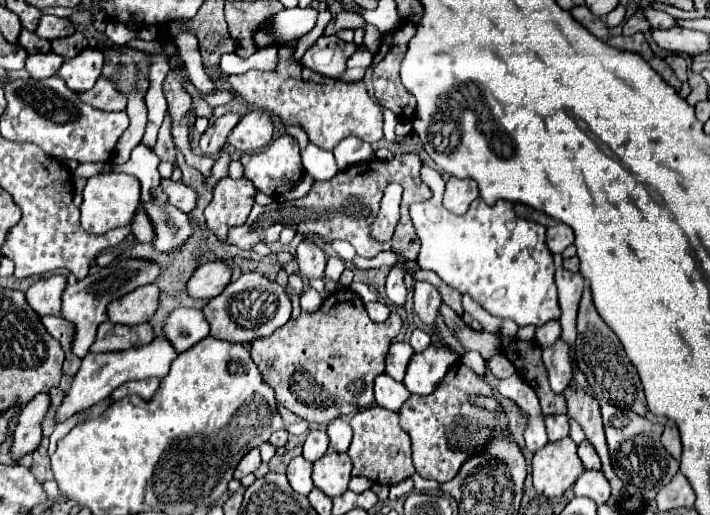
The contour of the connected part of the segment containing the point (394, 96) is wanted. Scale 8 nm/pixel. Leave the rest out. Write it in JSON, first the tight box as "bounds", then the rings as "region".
{"bounds":[372,24,416,120],"region":[[[404,24],[390,40],[382,42],[372,62],[376,96],[398,116],[398,120],[412,120],[416,114],[416,98],[412,98],[400,82],[400,62],[414,32],[414,24]]]}

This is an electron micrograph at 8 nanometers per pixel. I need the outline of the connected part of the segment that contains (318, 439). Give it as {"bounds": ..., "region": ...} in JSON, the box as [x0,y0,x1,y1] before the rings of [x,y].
{"bounds":[304,430,328,462],"region":[[[312,430],[304,442],[304,458],[308,462],[320,460],[328,450],[328,434],[324,430]]]}

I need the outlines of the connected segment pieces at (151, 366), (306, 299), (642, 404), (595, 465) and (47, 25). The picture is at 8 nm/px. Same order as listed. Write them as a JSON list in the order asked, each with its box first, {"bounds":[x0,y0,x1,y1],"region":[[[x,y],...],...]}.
[{"bounds":[56,336,178,422],"region":[[[156,336],[148,346],[140,348],[130,348],[122,352],[104,352],[104,354],[94,354],[88,352],[86,358],[82,360],[82,366],[78,370],[78,376],[72,382],[72,388],[66,392],[66,398],[56,412],[58,422],[68,420],[70,416],[78,414],[80,410],[90,408],[92,404],[108,398],[118,386],[122,386],[128,380],[144,380],[144,378],[164,378],[170,370],[172,360],[178,356],[178,352],[172,348],[172,344],[164,336]]]},{"bounds":[300,288,322,312],"region":[[[310,288],[308,292],[304,292],[304,294],[300,296],[300,306],[302,306],[304,312],[318,310],[318,308],[320,308],[320,302],[322,302],[322,296],[320,296],[314,288]]]},{"bounds":[576,288,666,424],"region":[[[584,288],[582,300],[580,300],[580,308],[577,314],[577,339],[576,339],[576,356],[580,370],[586,374],[588,384],[592,386],[594,394],[598,400],[614,404],[618,408],[624,410],[632,410],[644,418],[650,418],[652,422],[660,422],[666,424],[666,418],[656,418],[650,414],[648,406],[646,406],[646,398],[642,392],[642,384],[638,378],[636,368],[632,366],[632,362],[628,360],[620,340],[616,338],[616,334],[606,326],[606,322],[600,318],[600,314],[594,308],[592,302],[592,294],[590,288]]]},{"bounds":[578,440,600,470],"region":[[[588,440],[580,442],[578,456],[580,456],[580,460],[582,460],[582,464],[584,464],[586,470],[600,470],[600,458],[598,458],[594,446]]]},{"bounds":[36,16,74,40],"region":[[[42,16],[40,24],[36,28],[36,34],[46,40],[56,40],[70,36],[74,30],[74,24],[68,18],[58,18],[58,16]]]}]

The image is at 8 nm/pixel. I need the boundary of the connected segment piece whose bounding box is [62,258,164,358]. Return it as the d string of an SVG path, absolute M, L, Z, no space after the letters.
M120 258L114 264L108 264L106 268L100 268L94 274L88 274L86 278L78 280L74 286L68 286L62 294L62 318L66 318L68 322L76 324L76 334L74 334L74 342L72 342L72 352L80 358L84 358L84 354L88 352L88 348L92 346L94 338L96 338L96 328L106 320L106 306L140 288L146 284L152 284L158 280L158 276L164 272L164 266L154 262L154 260L144 260L144 258Z

